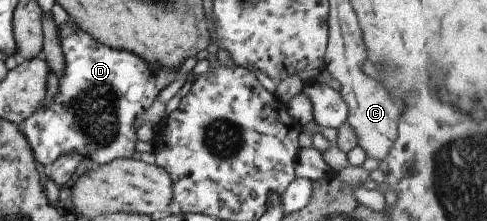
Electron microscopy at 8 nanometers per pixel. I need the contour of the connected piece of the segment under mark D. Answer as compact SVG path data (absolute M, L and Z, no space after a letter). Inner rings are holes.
M67 22L58 27L57 38L64 57L64 73L58 79L56 95L54 99L43 103L28 119L24 119L20 125L17 125L22 137L30 145L36 163L47 166L60 155L68 155L68 153L78 153L82 159L92 161L95 166L110 163L116 158L131 158L137 141L134 121L138 119L138 115L146 111L165 85L169 85L174 80L178 67L176 69L158 67L152 71L148 63L138 55L124 49L100 48L86 31L76 29L74 25Z

